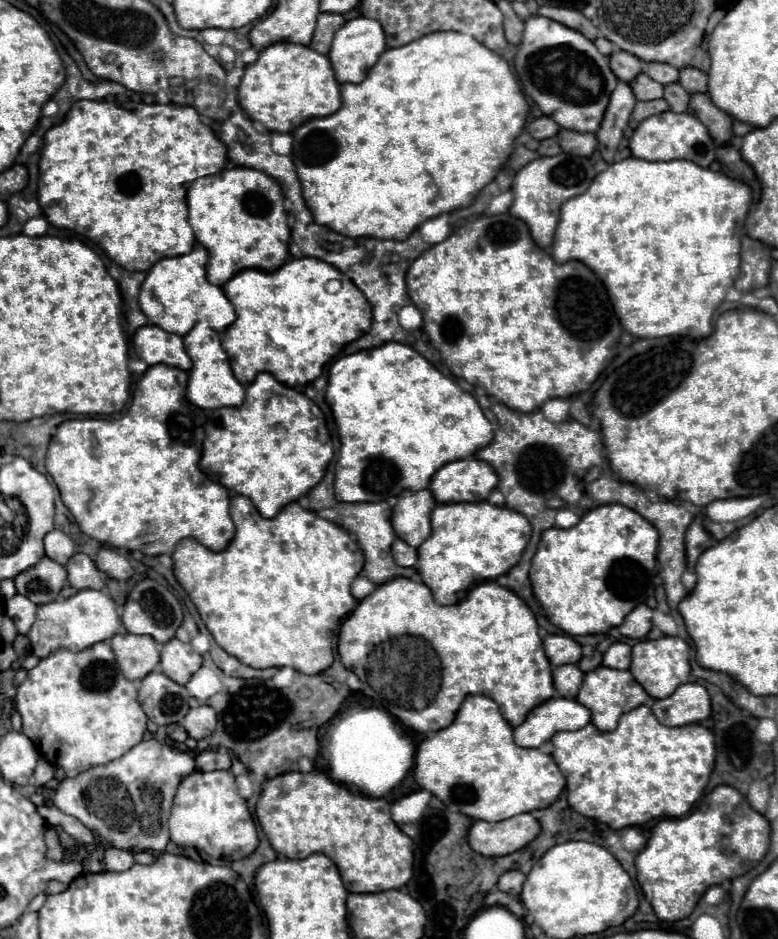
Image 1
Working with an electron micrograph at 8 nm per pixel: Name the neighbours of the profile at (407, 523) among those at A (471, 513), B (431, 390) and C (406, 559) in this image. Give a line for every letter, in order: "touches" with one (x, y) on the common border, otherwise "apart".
A: touches (431, 528)
B: touches (411, 490)
C: touches (406, 542)

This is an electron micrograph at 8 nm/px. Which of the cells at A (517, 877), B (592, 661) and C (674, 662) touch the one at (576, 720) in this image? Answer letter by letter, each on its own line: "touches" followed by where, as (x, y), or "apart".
A: apart
B: apart
C: apart

